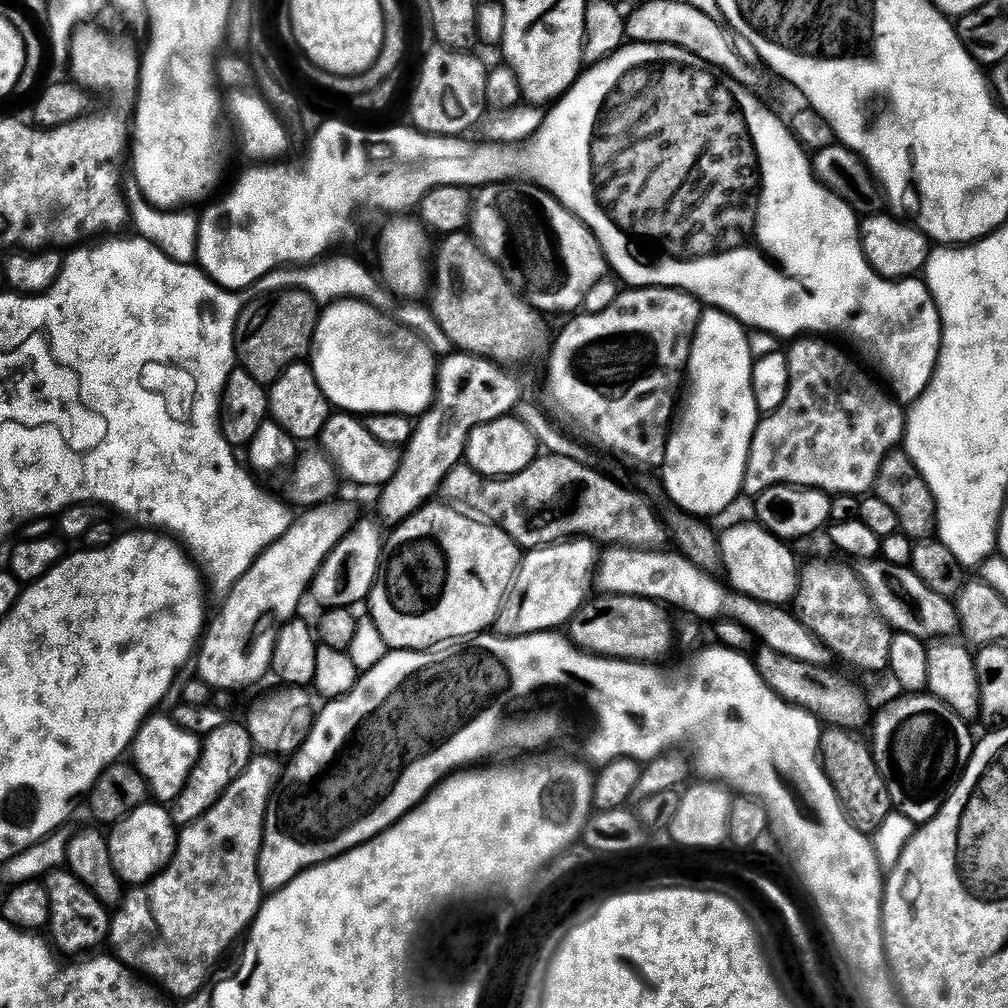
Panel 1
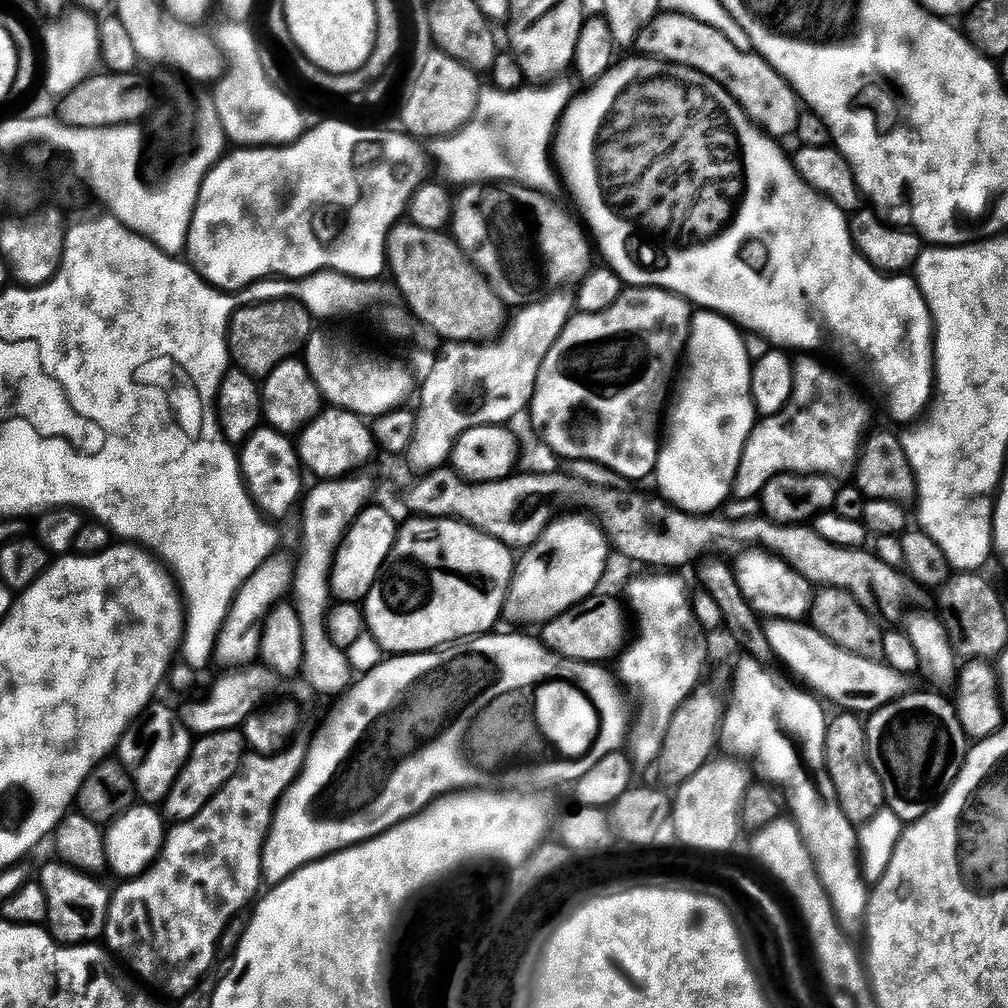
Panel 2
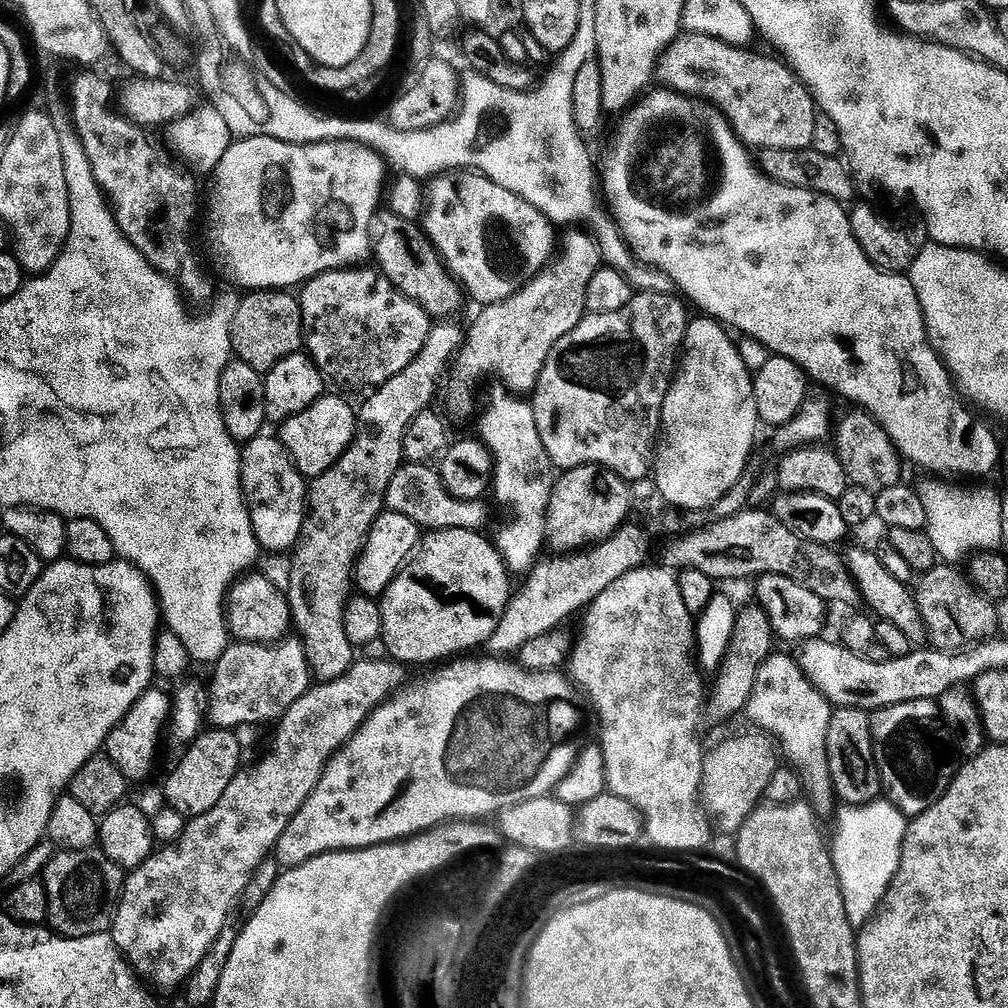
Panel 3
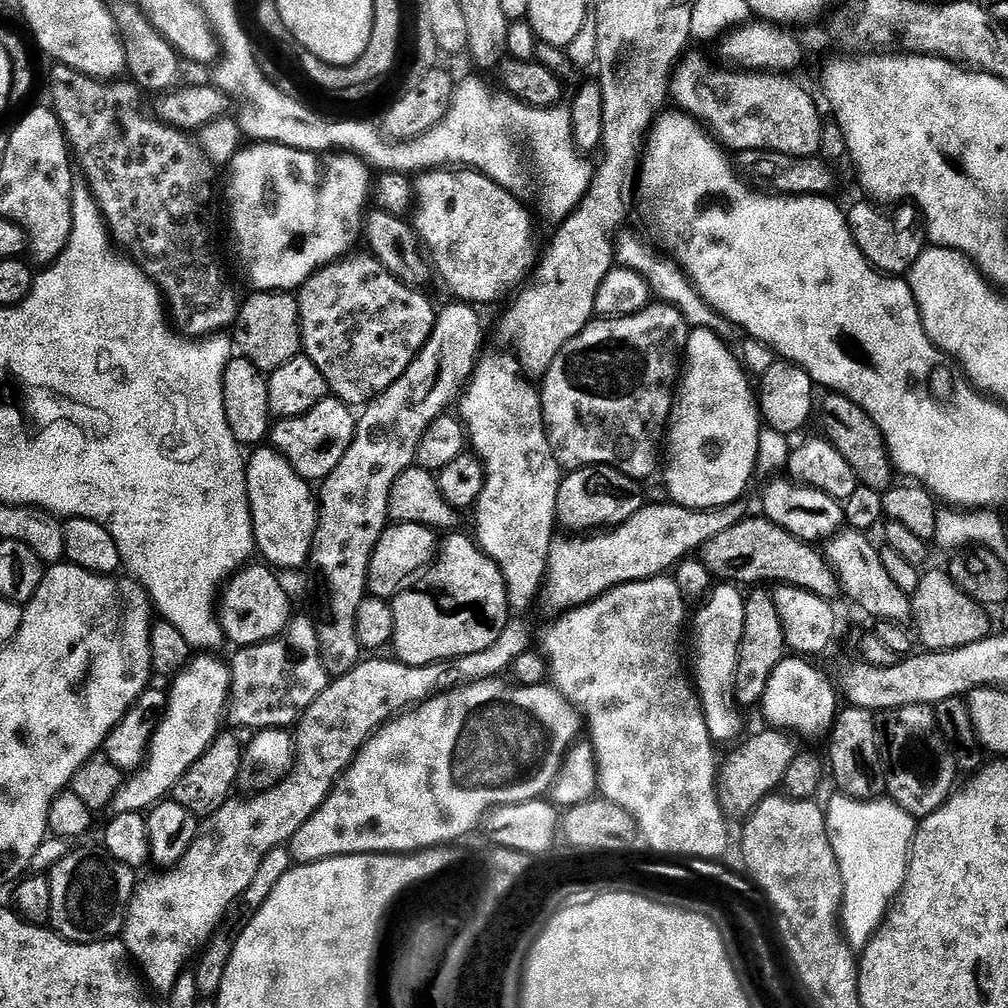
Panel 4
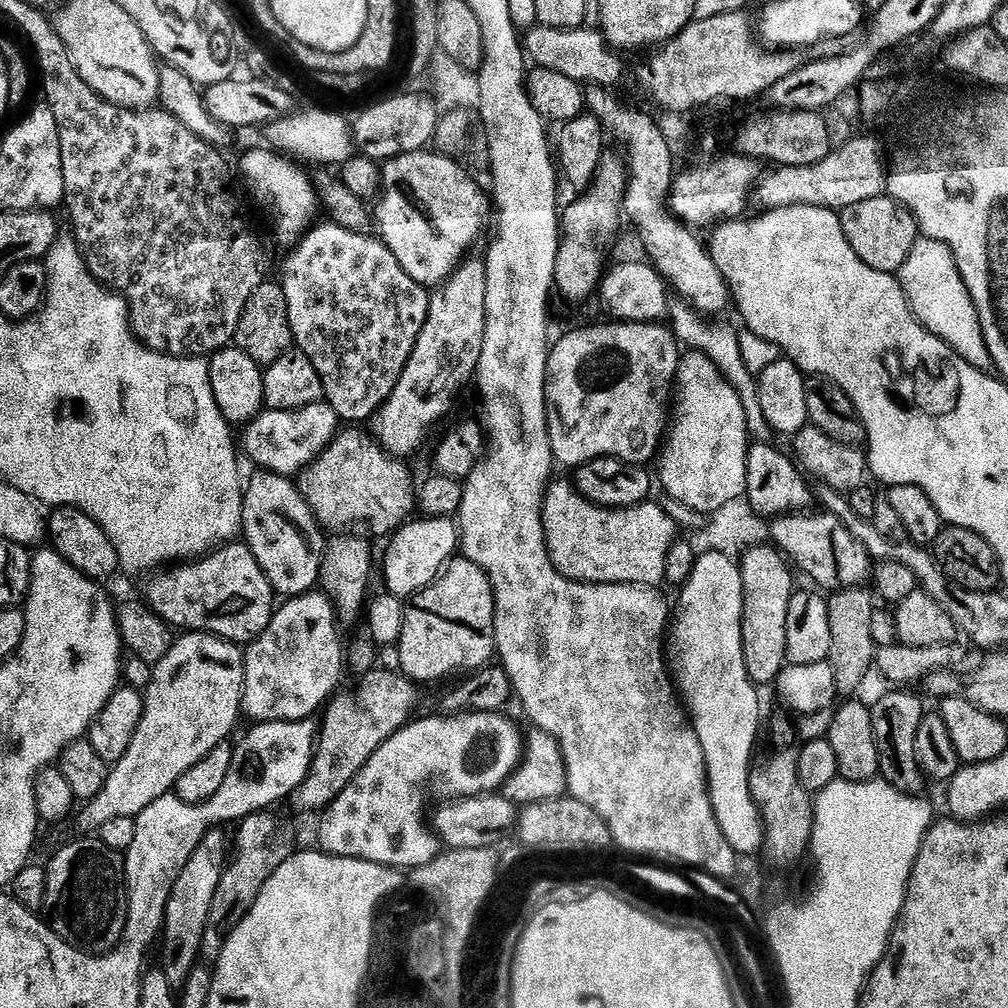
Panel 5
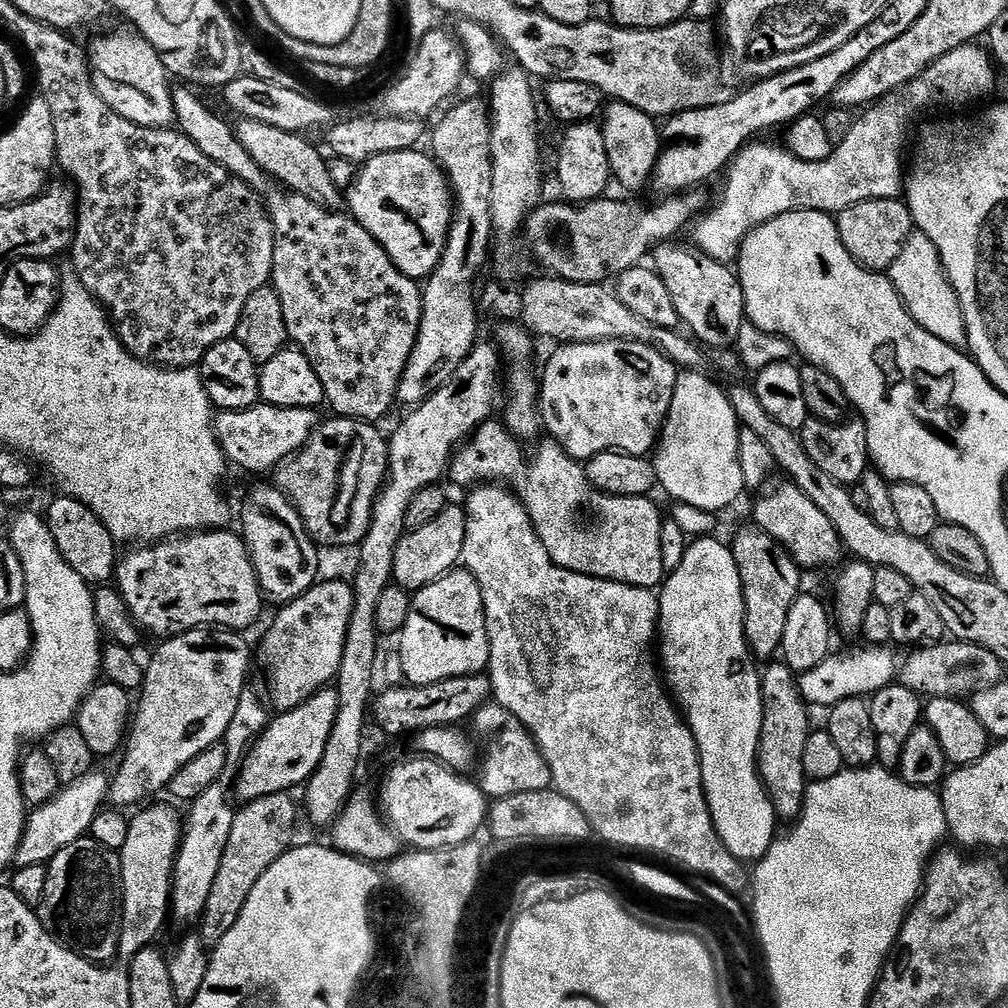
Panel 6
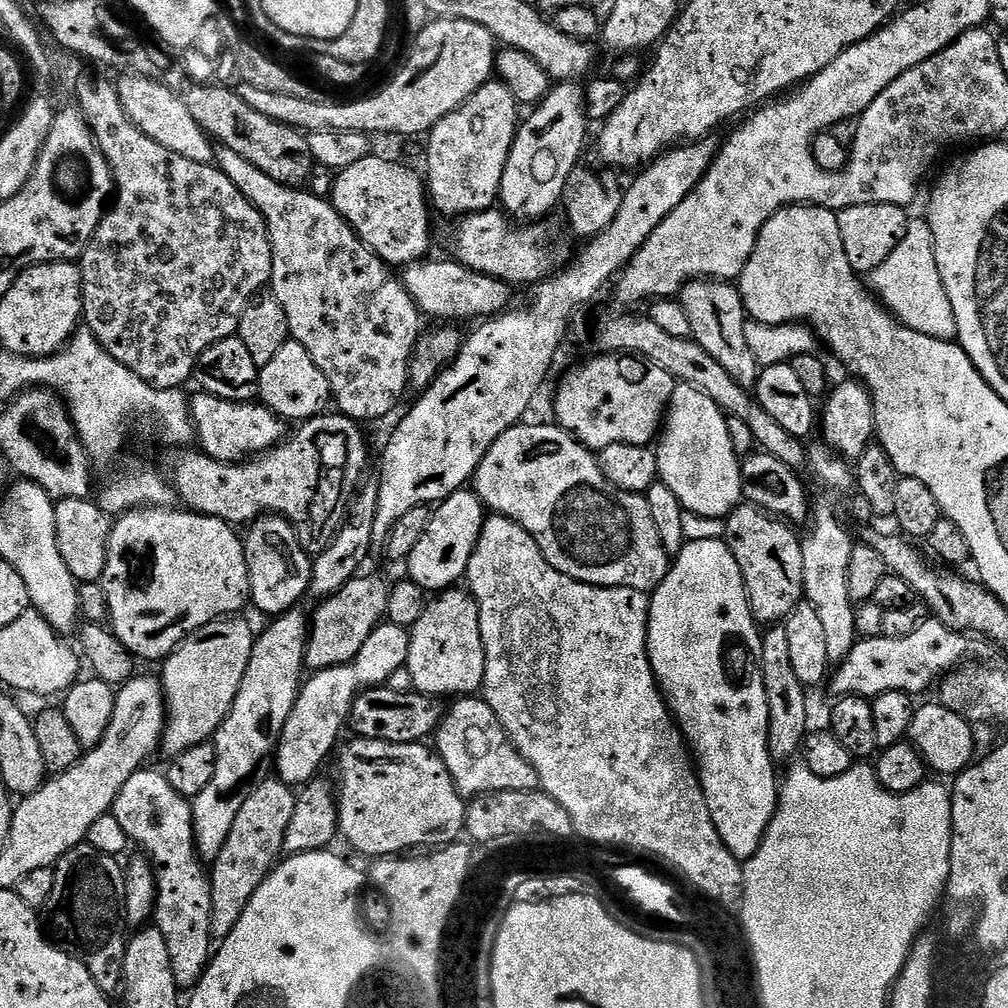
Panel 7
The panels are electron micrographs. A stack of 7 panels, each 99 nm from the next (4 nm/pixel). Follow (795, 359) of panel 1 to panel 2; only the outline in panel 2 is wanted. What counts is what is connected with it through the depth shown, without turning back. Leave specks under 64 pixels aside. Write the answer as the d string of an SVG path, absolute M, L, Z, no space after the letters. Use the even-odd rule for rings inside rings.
M794 388L790 394L790 402L773 416L763 417L753 428L750 438L744 447L742 462L738 466L734 485L735 499L748 500L751 496L759 497L764 488L774 477L784 472L807 472L817 476L836 478L839 472L853 467L859 455L862 442L854 442L854 434L850 432L828 432L836 430L836 414L830 410L830 404L808 404L808 390Z

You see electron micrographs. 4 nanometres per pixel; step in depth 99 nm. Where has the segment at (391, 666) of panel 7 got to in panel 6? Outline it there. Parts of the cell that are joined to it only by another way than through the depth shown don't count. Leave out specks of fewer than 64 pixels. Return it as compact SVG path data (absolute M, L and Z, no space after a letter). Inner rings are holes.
M321 690L294 711L279 713L264 729L263 735L243 761L244 770L236 790L241 801L249 802L270 794L288 792L308 781L322 762L326 742L338 718L339 705L340 696L335 690Z

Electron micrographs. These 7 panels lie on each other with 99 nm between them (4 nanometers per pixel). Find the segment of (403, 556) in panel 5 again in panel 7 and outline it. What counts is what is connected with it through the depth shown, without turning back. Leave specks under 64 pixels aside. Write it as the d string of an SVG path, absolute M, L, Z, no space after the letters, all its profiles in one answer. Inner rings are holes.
M461 490L453 492L429 515L426 534L418 538L418 546L410 550L406 561L407 579L423 588L425 593L439 594L465 579L468 563L474 554L474 546L480 537L480 531L486 519L486 509L476 497L475 491Z

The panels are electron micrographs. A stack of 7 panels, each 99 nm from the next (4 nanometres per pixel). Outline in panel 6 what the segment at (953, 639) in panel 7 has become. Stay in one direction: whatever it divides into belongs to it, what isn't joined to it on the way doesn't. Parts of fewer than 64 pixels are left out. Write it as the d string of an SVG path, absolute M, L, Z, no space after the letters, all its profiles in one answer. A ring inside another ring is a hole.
M868 646L863 649L865 652L856 652L853 656L836 656L830 654L814 670L801 672L798 676L800 692L804 696L805 704L830 710L838 702L846 698L871 697L878 690L893 683L899 677L902 667L901 661L896 661L896 656L891 647Z

